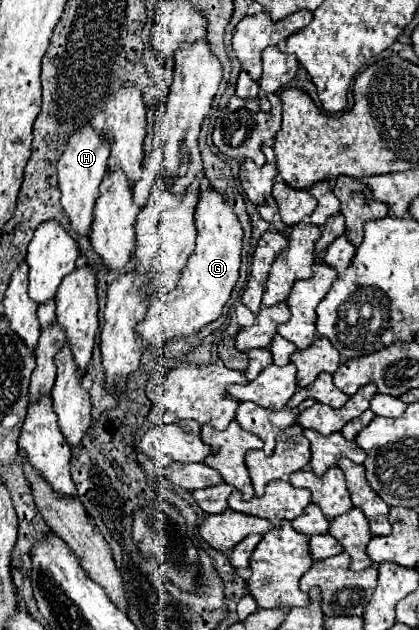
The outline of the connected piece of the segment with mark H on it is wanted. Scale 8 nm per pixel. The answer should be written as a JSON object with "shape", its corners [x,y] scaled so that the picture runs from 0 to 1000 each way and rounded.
{"shape":[[[198,200],[189,210],[165,213],[155,241],[136,260],[146,327],[165,343],[169,365],[189,375],[212,375],[222,352],[222,327],[236,311],[236,295],[255,276],[255,251],[260,251],[260,225],[251,225],[251,219],[217,200]]]}

